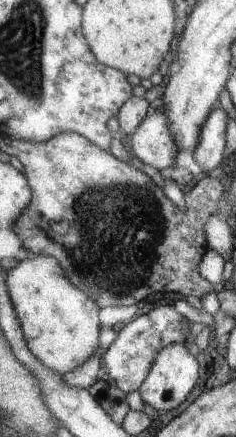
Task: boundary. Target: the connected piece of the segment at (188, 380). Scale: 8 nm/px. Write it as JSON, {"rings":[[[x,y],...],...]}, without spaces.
{"rings":[[[169,343],[163,349],[159,349],[155,361],[151,363],[149,375],[138,392],[147,405],[155,407],[157,411],[169,411],[187,399],[187,395],[195,387],[197,377],[199,377],[199,365],[197,359],[191,355],[191,351],[178,343]]]}

